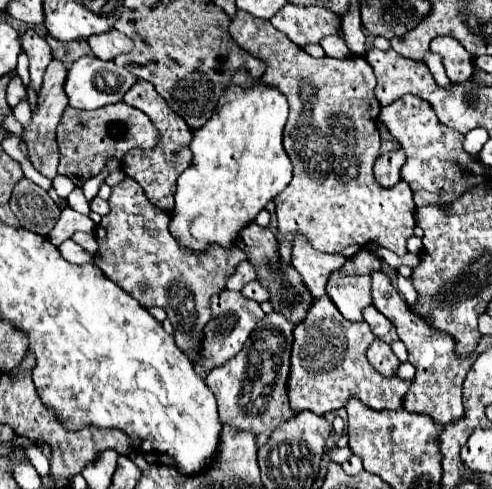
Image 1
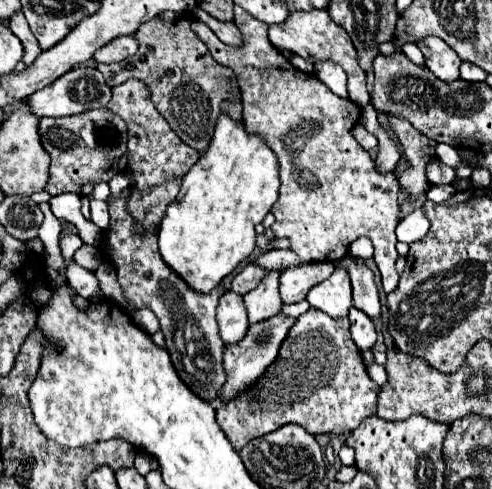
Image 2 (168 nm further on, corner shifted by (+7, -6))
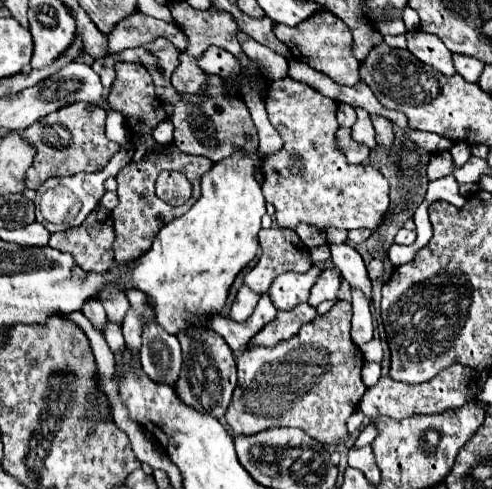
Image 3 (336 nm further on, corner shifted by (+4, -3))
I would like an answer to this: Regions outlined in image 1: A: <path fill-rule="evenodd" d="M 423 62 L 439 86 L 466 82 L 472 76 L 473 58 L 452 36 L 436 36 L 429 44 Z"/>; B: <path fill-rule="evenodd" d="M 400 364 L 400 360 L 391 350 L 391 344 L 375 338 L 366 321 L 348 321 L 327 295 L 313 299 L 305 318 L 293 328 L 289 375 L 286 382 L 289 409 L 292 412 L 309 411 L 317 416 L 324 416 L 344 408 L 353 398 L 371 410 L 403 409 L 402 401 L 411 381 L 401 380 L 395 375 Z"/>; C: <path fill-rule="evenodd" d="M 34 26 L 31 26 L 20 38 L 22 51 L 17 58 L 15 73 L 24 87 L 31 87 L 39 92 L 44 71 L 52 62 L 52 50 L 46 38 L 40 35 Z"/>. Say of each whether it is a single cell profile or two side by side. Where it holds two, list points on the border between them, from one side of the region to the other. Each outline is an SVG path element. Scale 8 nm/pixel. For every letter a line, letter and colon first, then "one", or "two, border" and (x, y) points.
A: two, border (429, 51), (436, 52), (441, 56), (445, 73), (453, 82)
B: two, border (375, 338), (366, 350), (367, 361), (380, 373), (387, 376), (394, 375)
C: two, border (23, 50), (28, 61), (29, 86)

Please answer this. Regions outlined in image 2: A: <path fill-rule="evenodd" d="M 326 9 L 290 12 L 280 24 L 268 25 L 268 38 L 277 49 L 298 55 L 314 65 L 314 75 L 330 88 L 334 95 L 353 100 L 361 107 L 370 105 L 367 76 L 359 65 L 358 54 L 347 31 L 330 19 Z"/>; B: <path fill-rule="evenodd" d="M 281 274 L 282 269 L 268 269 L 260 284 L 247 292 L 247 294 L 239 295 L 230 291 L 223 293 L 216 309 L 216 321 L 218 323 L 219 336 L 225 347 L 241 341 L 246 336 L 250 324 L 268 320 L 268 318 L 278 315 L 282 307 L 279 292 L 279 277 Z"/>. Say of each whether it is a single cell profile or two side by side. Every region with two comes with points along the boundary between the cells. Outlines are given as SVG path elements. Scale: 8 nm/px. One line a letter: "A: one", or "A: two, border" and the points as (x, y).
A: two, border (313, 64), (322, 59), (332, 60), (337, 63), (345, 73), (348, 96)
B: two, border (242, 295), (243, 305), (250, 323)

